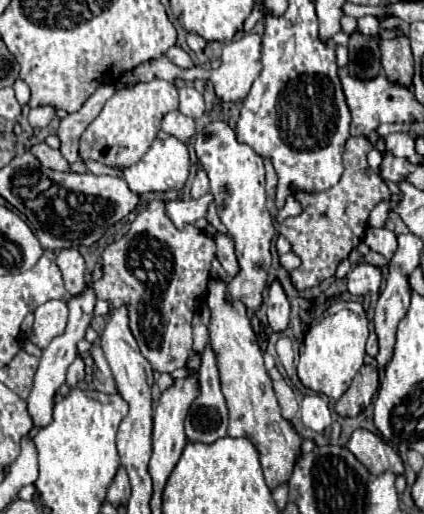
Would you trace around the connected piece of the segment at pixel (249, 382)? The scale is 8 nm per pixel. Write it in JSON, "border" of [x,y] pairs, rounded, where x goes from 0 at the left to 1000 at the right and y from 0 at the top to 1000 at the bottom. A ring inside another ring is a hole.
{"border":[[[493,545],[488,591],[498,599],[498,669],[512,689],[512,716],[521,728],[526,770],[540,790],[540,833],[535,844],[550,852],[583,852],[611,879],[625,938],[639,953],[677,942],[691,907],[705,895],[715,852],[700,844],[686,821],[663,809],[639,735],[620,708],[620,685],[606,669],[606,654],[592,638],[592,623],[578,619],[568,595],[531,595],[531,549]]]}

